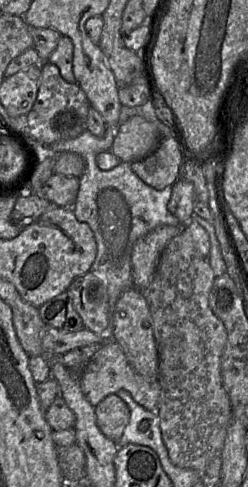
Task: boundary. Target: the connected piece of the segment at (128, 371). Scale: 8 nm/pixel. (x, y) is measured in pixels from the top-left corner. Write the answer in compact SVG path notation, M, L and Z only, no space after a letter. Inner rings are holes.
M105 341L91 360L84 366L81 371L81 387L84 395L94 407L106 396L116 394L120 390L125 390L146 410L158 413L161 393L159 380L149 381L137 374L116 341Z

